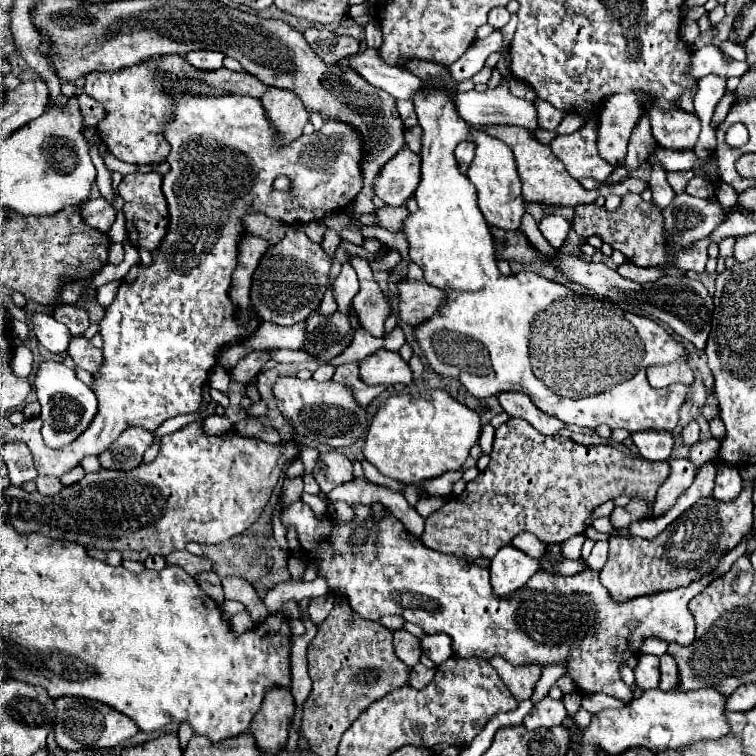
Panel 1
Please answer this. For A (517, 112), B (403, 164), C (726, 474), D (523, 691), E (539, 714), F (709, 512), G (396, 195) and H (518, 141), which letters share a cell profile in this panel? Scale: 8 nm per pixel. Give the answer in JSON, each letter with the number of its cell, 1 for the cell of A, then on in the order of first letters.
{"A":1,"B":2,"C":3,"D":4,"E":5,"F":6,"G":2,"H":7}

